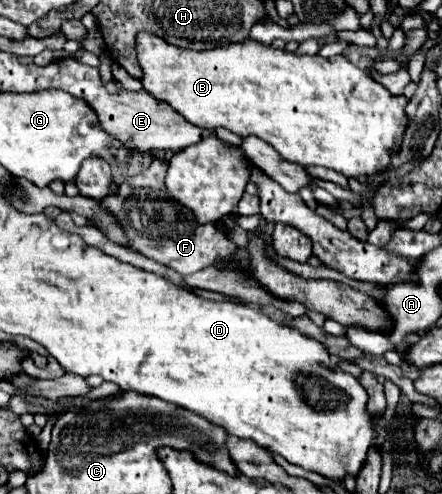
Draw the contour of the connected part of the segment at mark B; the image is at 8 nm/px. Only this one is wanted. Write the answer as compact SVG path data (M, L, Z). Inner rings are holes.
M139 32L139 64L143 68L143 88L155 98L165 100L173 110L185 116L195 126L215 130L219 126L239 134L257 136L271 144L281 158L301 166L325 166L343 176L373 176L381 168L391 166L391 158L399 154L403 130L407 130L407 98L393 96L385 86L375 82L365 70L351 64L345 56L331 58L295 54L263 46L251 38L231 44L227 48L213 48L205 52L181 50L165 40Z

